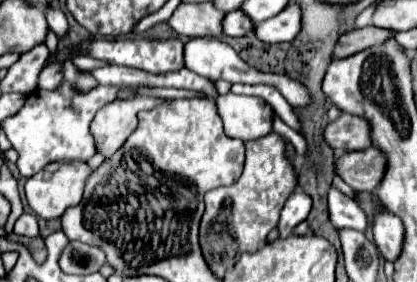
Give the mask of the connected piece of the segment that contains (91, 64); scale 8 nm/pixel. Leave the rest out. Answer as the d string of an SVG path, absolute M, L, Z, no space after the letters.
M79 56L72 60L72 62L77 66L80 70L89 71L93 68L99 68L101 66L107 66L107 62L103 62L90 56Z

